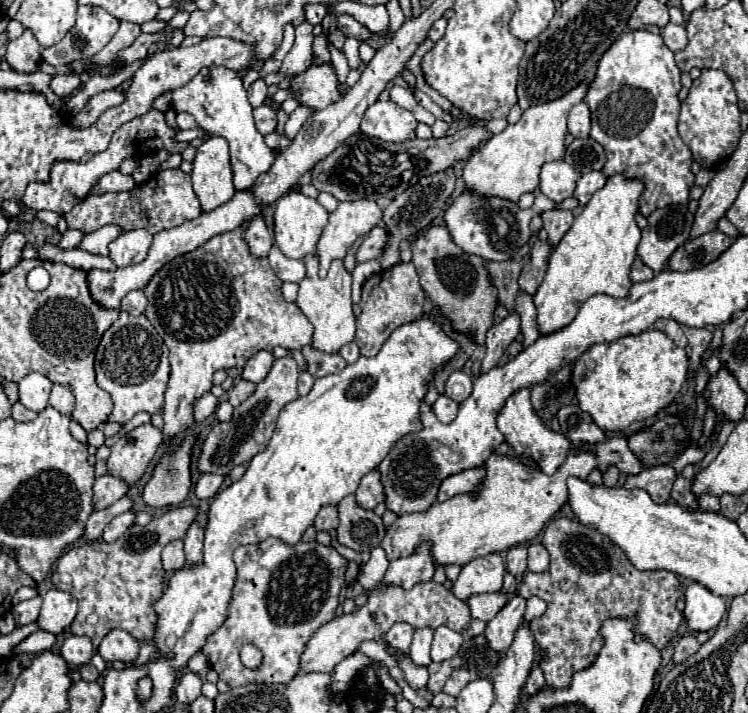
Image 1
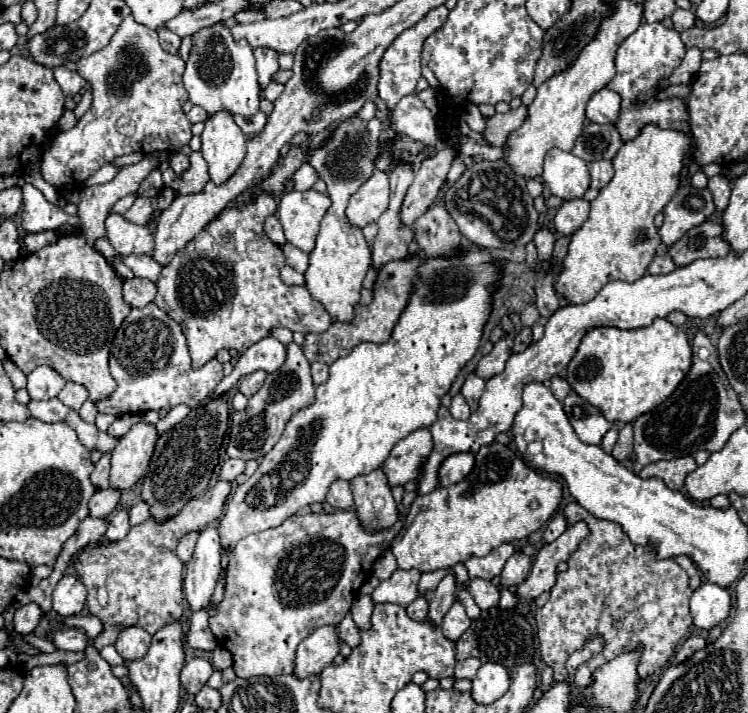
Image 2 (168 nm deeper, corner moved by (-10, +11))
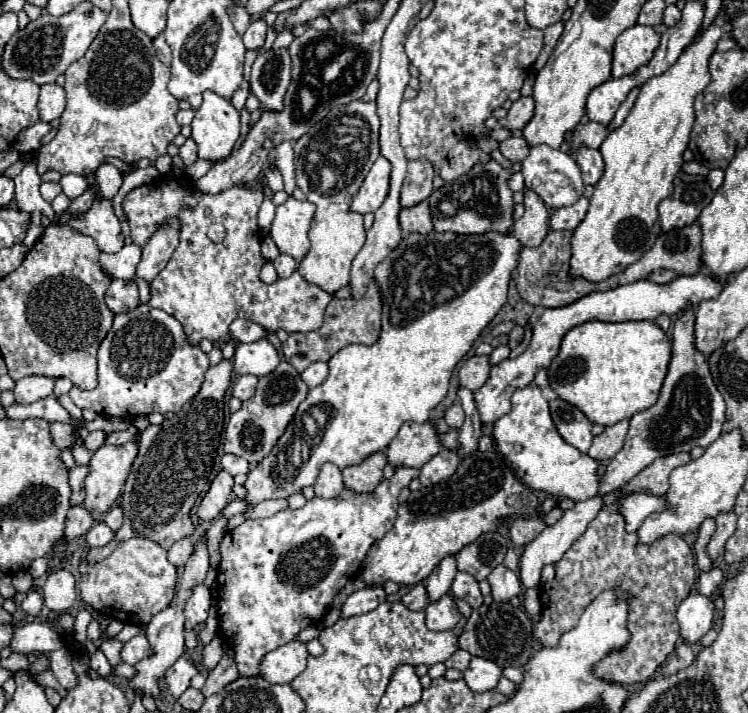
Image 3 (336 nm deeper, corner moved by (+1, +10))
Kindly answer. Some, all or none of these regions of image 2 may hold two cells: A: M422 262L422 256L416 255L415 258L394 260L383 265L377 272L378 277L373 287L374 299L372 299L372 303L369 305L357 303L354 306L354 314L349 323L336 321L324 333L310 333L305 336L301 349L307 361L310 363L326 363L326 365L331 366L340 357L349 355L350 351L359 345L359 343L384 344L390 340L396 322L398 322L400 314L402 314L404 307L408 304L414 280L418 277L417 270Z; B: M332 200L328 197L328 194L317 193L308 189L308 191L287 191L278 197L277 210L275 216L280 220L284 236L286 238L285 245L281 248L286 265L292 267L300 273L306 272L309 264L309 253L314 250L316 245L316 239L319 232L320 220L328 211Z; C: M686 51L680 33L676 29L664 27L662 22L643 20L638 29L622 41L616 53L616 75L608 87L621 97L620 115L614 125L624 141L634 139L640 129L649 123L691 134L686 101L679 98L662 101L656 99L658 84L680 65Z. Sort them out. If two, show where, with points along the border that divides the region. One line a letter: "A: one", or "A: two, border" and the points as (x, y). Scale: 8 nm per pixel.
A: one
B: two, border (286, 242), (297, 247), (308, 254)
C: one

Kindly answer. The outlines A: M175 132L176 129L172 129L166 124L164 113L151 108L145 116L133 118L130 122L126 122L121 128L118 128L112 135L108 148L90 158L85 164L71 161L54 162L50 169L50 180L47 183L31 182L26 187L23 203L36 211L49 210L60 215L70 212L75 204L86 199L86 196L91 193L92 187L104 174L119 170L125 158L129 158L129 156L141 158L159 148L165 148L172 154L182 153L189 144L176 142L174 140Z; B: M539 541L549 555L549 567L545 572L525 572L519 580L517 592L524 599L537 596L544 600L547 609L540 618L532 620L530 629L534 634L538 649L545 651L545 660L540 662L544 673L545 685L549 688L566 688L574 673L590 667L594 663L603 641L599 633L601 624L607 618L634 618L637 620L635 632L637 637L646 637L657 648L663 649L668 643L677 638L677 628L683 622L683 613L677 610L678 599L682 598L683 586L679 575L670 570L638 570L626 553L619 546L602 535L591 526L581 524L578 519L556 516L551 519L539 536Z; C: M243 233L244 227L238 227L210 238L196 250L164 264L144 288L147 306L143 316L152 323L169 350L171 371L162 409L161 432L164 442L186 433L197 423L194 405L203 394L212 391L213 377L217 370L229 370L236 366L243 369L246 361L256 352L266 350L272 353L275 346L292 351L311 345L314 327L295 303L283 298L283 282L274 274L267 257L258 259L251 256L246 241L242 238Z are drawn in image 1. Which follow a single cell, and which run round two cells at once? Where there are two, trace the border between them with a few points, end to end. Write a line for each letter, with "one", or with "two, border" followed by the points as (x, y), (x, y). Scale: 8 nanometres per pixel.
A: one
B: one
C: one

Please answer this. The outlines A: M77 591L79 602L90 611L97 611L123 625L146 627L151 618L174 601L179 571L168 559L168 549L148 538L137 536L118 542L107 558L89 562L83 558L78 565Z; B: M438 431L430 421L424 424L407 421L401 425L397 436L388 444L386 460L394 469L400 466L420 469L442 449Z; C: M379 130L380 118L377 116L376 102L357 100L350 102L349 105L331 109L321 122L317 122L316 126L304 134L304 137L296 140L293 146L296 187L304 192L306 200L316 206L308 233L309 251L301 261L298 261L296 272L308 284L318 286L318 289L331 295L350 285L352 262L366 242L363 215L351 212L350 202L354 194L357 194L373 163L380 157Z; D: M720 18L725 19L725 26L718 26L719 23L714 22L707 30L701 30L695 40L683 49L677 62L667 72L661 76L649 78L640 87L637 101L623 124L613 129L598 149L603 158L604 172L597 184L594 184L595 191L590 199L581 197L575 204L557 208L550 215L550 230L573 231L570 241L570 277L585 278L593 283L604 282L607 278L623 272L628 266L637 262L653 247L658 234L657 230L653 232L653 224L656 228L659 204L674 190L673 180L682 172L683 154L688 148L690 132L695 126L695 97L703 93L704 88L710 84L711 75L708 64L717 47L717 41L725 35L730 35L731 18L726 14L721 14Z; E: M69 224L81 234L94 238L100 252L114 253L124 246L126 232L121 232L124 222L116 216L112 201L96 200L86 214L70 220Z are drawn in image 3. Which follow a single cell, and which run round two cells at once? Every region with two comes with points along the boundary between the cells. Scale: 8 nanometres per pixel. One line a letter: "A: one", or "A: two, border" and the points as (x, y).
A: one
B: one
C: one
D: two, border (589, 200), (584, 216), (573, 231)
E: one

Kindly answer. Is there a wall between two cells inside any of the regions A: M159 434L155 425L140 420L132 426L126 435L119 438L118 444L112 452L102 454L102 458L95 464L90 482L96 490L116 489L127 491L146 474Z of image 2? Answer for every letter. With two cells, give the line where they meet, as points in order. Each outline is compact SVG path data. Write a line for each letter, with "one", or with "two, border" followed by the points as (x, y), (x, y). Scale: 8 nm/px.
A: two, border (111, 452), (108, 476), (110, 487)

